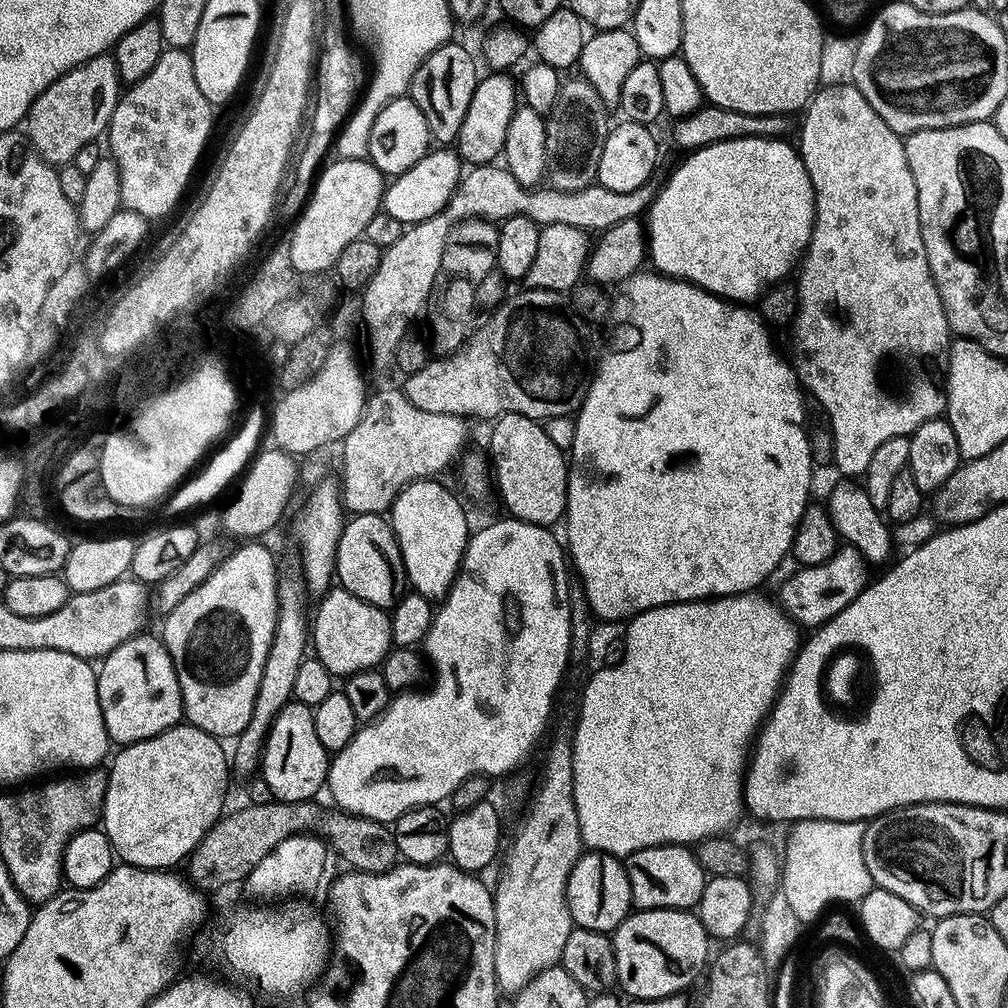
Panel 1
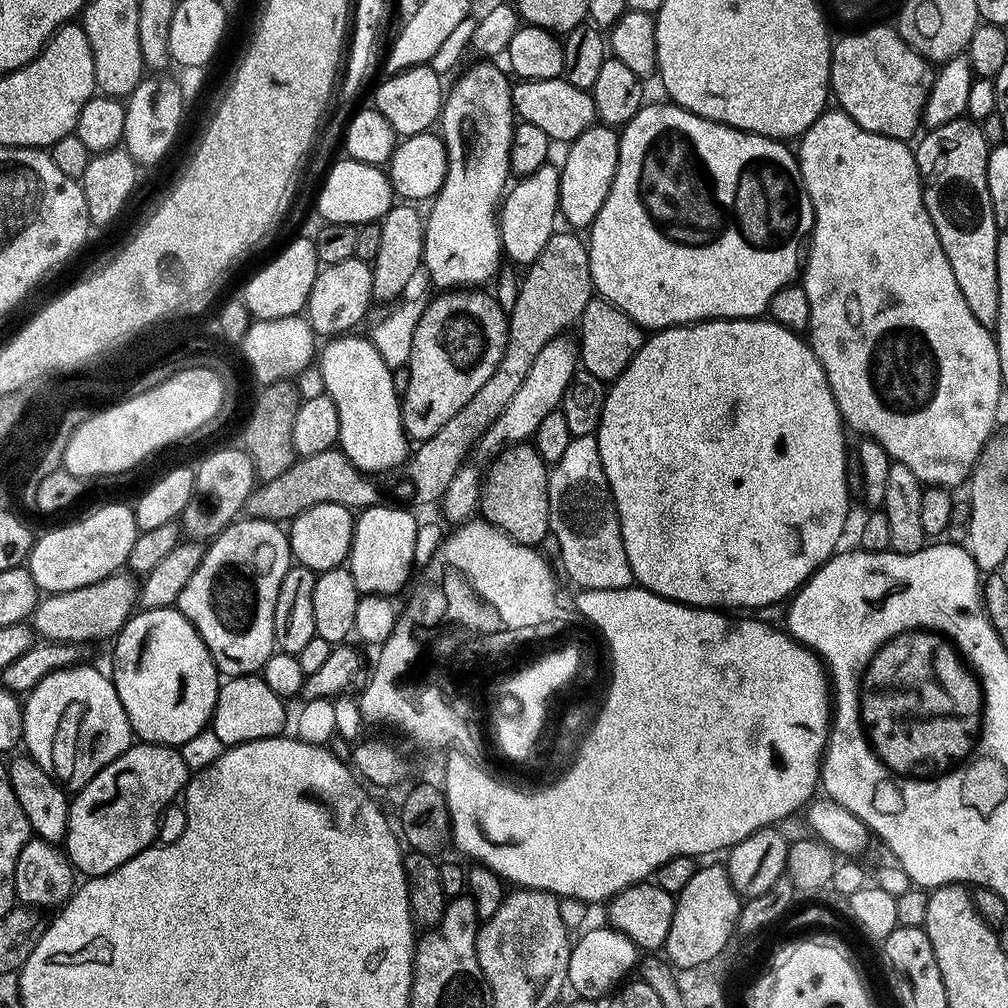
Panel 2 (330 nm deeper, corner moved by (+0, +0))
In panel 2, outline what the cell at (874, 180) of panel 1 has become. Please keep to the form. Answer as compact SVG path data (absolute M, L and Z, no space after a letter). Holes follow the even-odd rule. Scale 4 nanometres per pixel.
M839 110L824 111L804 131L804 135L799 137L798 144L800 144L800 152L798 148L800 173L814 210L810 243L807 245L806 259L802 264L802 283L806 290L806 298L810 298L810 322L806 336L818 362L824 368L840 415L849 429L857 428L858 431L864 432L860 434L867 439L877 440L895 463L910 466L910 470L914 470L914 474L920 479L921 485L955 489L955 484L963 485L969 479L980 451L993 436L998 424L996 411L1000 408L1000 391L1005 391L1006 385L1002 382L1000 355L995 335L990 331L989 325L980 324L978 318L970 314L970 306L966 306L966 298L962 298L962 290L958 290L954 270L950 270L950 262L942 250L942 242L924 205L916 157L909 153L907 156L904 152L896 152L898 142L894 138L862 130L862 126L854 122L854 118Z

